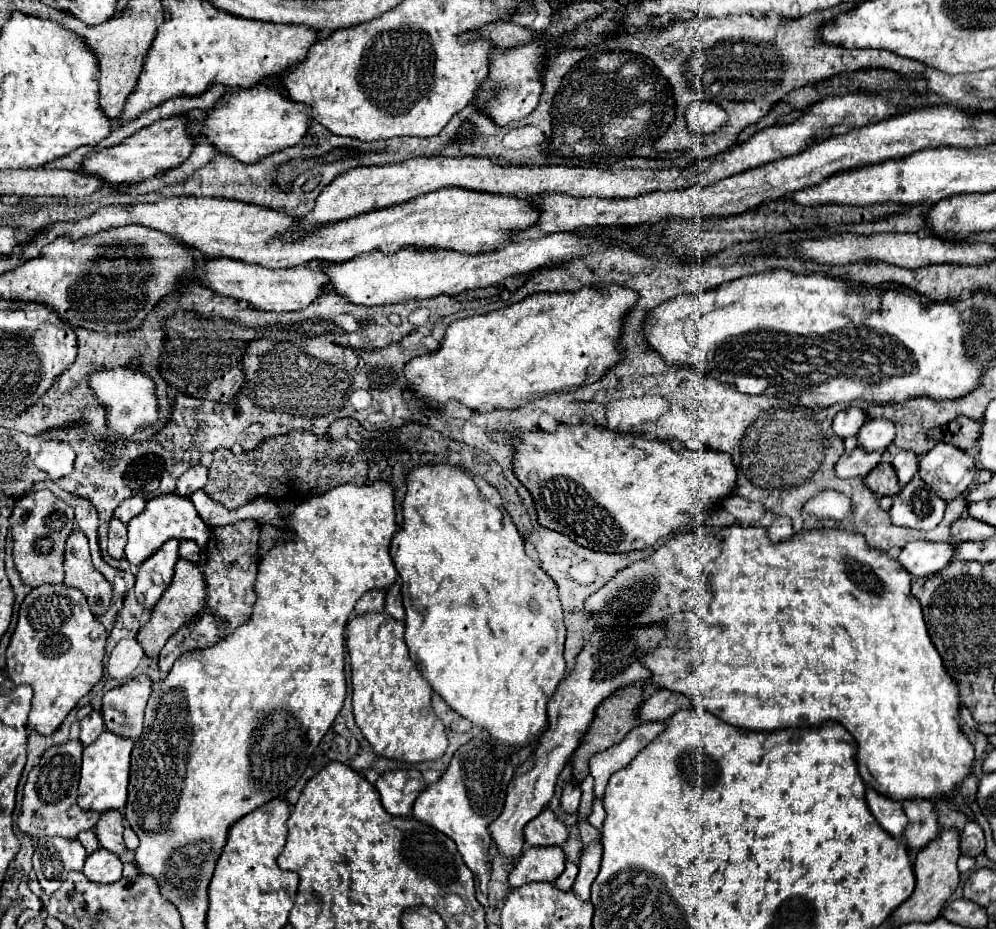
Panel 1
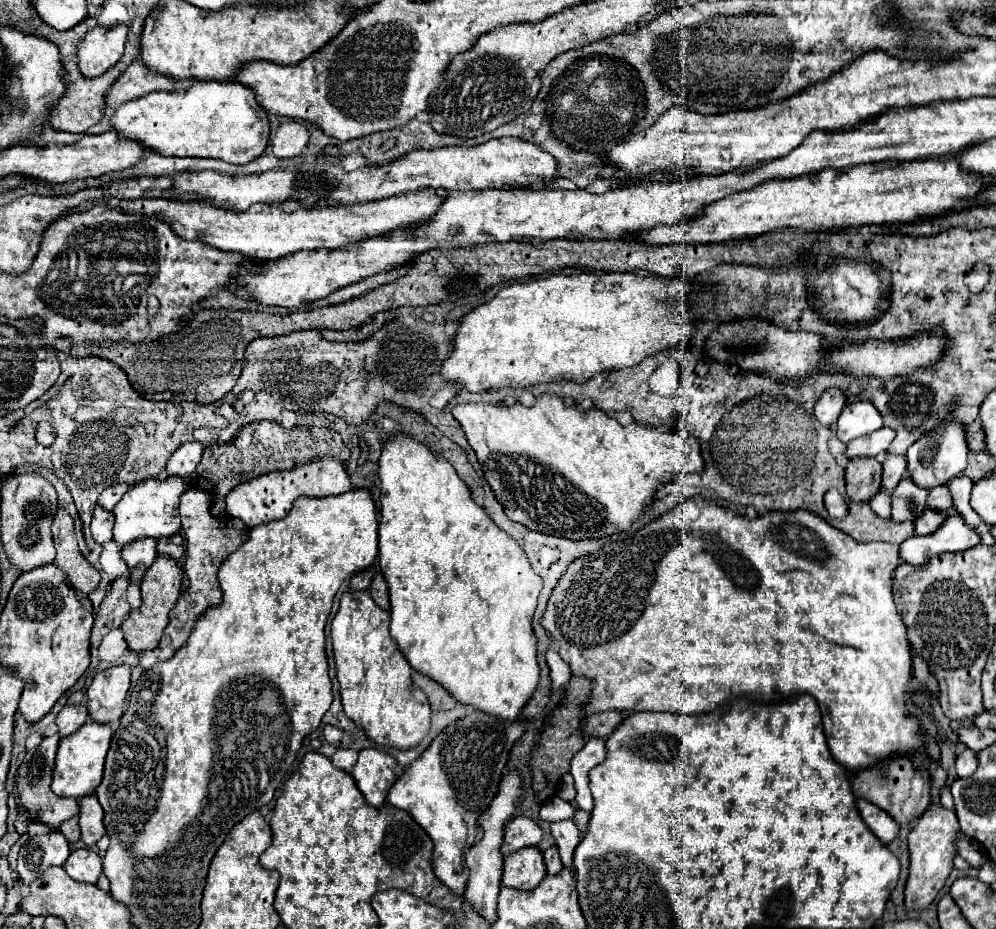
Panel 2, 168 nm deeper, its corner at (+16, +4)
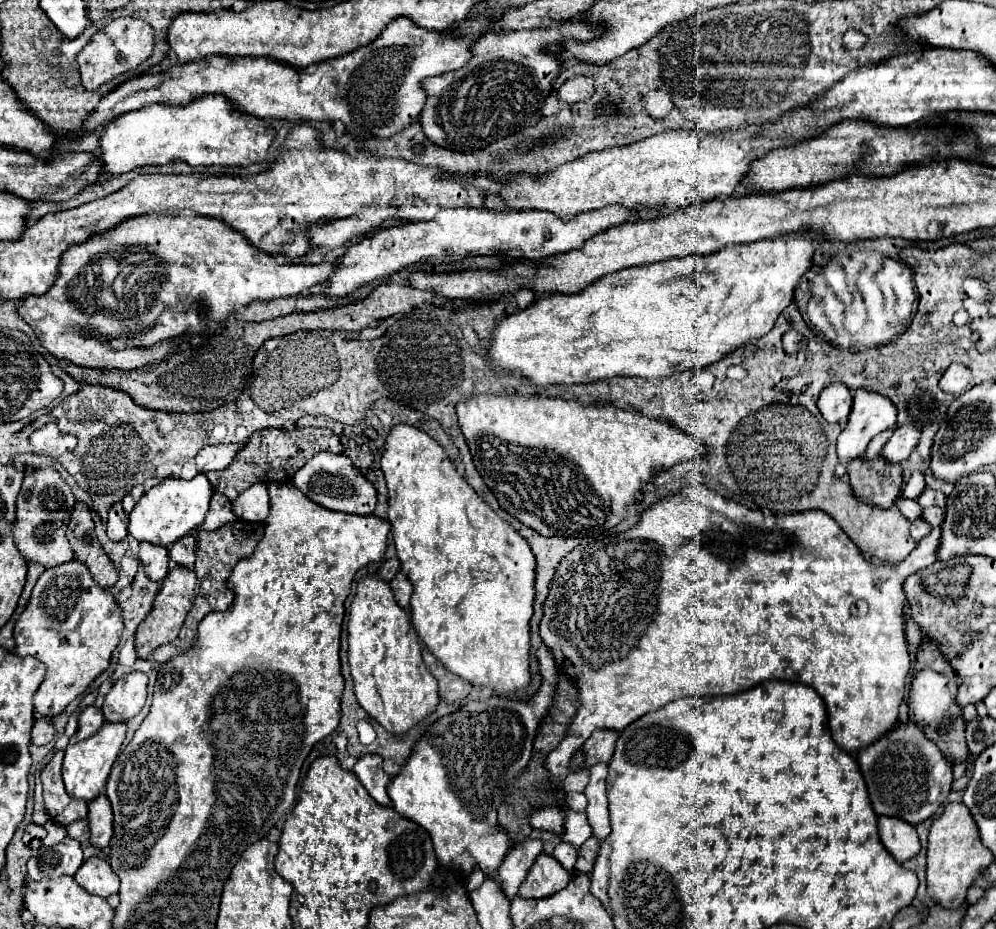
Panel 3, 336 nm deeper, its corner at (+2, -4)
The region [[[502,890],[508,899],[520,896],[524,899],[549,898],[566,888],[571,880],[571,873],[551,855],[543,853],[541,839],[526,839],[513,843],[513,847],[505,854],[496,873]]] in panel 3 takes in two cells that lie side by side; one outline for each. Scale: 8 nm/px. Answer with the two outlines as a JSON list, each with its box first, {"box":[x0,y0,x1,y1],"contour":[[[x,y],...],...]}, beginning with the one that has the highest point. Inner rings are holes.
[{"box":[496,838,543,899],"contour":[[[536,838],[513,843],[505,854],[496,875],[508,899],[517,896],[520,884],[540,854],[543,854],[543,843]]]},{"box":[517,854,571,899],"contour":[[[540,854],[520,884],[517,896],[524,899],[549,898],[566,888],[571,875],[551,855]]]}]

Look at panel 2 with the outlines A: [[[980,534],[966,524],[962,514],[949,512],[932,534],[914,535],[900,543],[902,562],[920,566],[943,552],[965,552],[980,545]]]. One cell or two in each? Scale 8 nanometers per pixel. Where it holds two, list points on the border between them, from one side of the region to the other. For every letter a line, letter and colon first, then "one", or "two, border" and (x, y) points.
A: one

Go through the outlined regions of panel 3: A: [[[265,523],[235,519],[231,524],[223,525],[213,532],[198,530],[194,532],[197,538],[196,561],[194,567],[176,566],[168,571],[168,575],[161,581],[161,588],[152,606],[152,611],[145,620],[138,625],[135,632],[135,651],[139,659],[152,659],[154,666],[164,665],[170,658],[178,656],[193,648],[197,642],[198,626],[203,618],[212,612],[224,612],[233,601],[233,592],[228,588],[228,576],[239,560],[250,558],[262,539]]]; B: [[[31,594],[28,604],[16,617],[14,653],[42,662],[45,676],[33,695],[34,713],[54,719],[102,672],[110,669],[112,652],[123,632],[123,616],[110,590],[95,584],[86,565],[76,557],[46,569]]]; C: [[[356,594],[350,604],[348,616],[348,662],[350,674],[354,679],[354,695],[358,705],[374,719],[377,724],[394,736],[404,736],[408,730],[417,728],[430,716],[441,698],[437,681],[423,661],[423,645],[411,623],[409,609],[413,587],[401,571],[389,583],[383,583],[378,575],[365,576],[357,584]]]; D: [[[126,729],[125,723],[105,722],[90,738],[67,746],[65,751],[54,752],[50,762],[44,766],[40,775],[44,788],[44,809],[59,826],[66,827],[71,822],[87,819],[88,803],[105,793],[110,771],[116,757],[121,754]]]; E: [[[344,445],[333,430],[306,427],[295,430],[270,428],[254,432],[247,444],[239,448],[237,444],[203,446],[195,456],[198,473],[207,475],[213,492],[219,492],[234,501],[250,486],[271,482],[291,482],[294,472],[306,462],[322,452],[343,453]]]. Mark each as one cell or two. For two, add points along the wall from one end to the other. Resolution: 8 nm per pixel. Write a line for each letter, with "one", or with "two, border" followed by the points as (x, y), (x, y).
A: two, border (192, 568), (199, 587), (191, 607), (175, 639), (160, 645), (152, 653), (151, 658)
B: one
C: two, border (389, 583), (394, 601), (409, 611)
D: two, border (65, 751), (60, 771), (64, 789), (72, 797), (82, 799), (87, 803)
E: two, border (240, 448), (234, 454), (231, 462), (225, 467), (209, 471), (206, 474)

